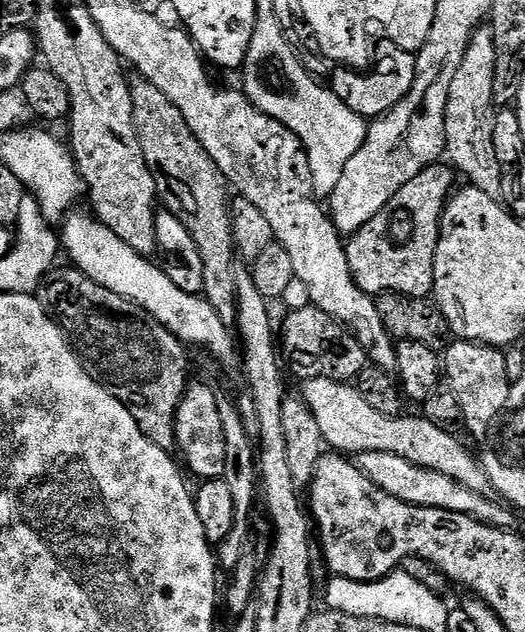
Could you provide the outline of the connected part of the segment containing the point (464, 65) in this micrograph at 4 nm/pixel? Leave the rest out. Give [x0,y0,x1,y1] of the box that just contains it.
[445,28,501,198]

